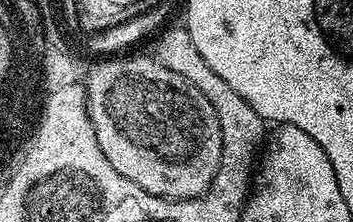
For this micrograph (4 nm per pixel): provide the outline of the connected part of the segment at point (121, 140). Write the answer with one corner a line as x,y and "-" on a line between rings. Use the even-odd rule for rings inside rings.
133,56
118,60
115,57
107,57
99,66
94,66
84,78
86,96
94,96
92,109
89,110
90,119
96,132
97,143
100,144
100,152
132,184
140,184
150,194
161,198
201,198
209,190
214,177
222,166
222,129
218,113
213,104
196,88
196,84
188,81
183,74
172,72
157,57
140,58
-
106,74
118,74
118,82
110,86
108,96
102,96
102,90
106,90
-
98,112
118,112
118,116
98,116

